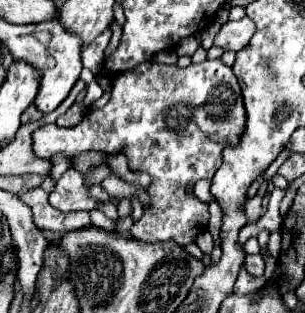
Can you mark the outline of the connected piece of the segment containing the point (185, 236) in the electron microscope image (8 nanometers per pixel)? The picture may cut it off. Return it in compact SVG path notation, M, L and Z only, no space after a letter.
M221 59L203 61L199 65L189 65L185 69L177 65L159 65L159 63L141 63L133 71L119 73L113 79L113 97L101 109L91 109L73 127L59 127L55 123L43 125L33 133L33 153L37 157L51 159L53 155L65 153L67 157L85 153L85 151L105 151L111 155L123 153L129 161L131 171L145 171L151 175L151 185L147 187L149 203L143 207L143 217L133 223L131 235L147 241L165 241L173 239L179 245L195 243L197 235L207 229L209 223L209 205L199 201L195 193L187 187L195 185L201 179L211 179L221 165L221 153L227 145L237 145L245 129L245 105L241 99L239 83L231 67Z

